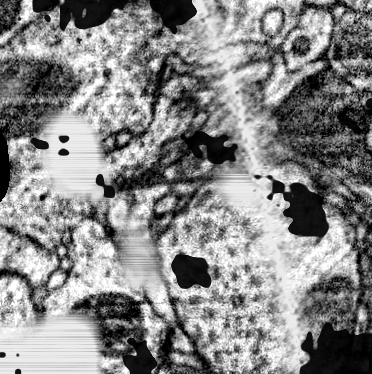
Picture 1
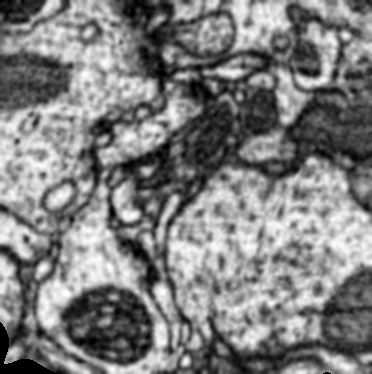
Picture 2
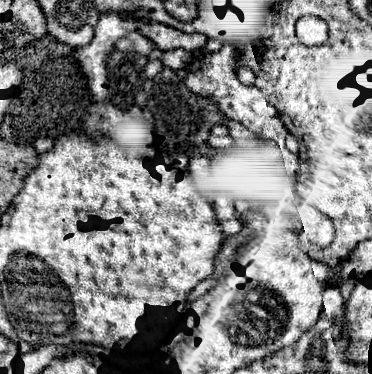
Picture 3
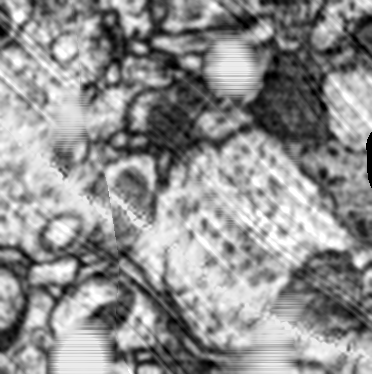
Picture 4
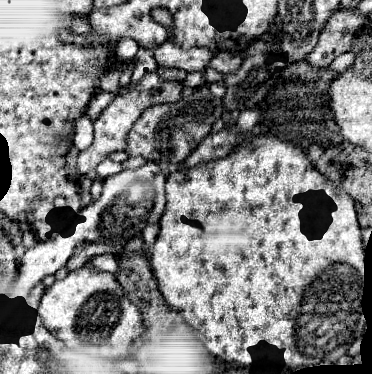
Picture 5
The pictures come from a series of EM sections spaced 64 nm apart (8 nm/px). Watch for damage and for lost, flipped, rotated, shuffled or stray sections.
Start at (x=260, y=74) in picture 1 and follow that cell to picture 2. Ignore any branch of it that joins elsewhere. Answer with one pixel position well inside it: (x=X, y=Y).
(x=264, y=81)

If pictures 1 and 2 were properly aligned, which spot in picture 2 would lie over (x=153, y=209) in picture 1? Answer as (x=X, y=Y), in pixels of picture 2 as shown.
(x=169, y=191)

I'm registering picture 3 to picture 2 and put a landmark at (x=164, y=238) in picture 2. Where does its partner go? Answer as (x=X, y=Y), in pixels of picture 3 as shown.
(x=211, y=222)

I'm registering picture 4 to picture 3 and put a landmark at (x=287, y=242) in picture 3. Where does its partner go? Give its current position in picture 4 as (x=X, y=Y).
(x=87, y=271)

